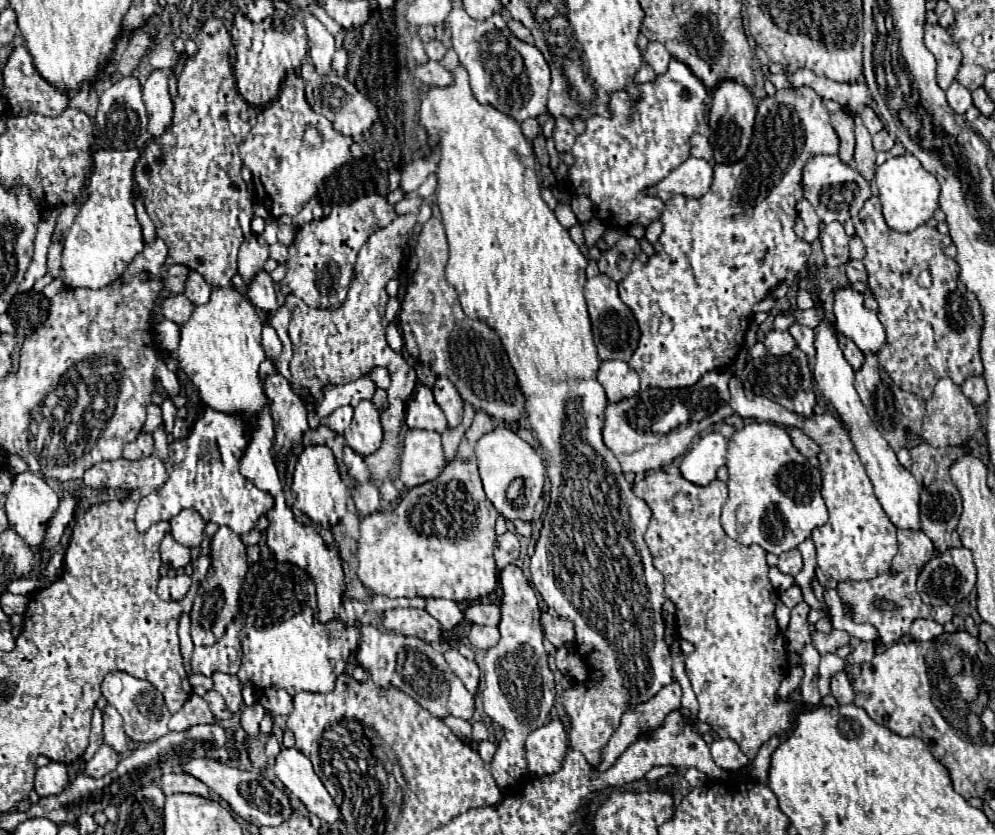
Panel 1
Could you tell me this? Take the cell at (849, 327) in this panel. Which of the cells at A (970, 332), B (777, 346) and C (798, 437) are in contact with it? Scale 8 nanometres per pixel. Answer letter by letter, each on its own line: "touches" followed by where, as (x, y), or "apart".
A: touches (884, 331)
B: apart
C: apart

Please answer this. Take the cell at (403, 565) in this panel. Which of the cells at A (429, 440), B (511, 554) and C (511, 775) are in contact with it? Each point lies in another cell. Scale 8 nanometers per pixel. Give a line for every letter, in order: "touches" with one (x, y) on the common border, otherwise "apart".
A: touches (430, 480)
B: touches (493, 554)
C: touches (498, 580)

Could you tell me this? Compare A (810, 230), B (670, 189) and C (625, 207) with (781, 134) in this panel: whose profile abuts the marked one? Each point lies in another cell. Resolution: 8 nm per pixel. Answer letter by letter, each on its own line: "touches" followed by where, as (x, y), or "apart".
A: touches (794, 223)
B: touches (691, 197)
C: touches (661, 211)

